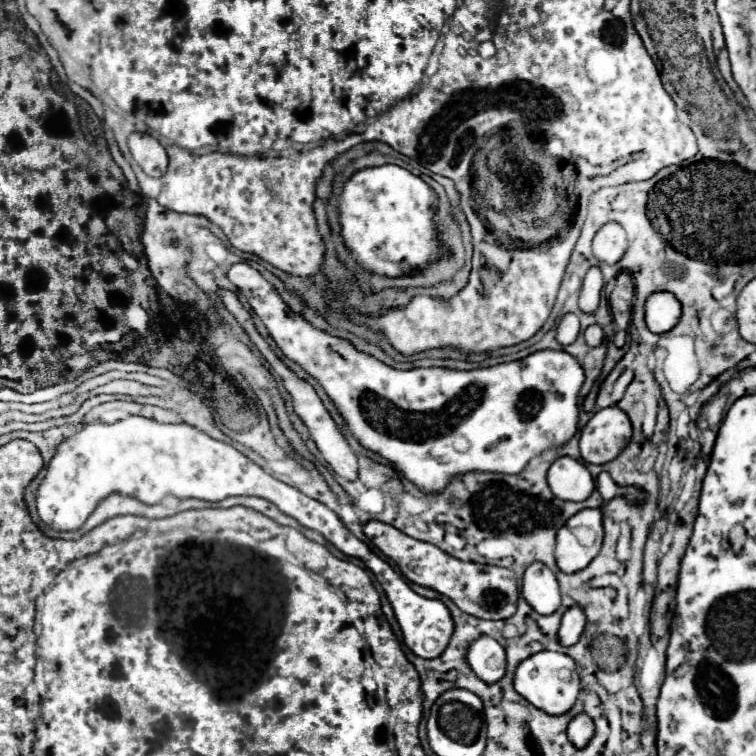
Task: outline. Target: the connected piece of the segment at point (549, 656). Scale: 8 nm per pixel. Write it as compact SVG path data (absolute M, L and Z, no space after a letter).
M542 650L538 654L532 654L524 662L520 662L520 666L516 668L516 676L514 676L514 688L532 706L544 710L546 714L560 716L560 714L566 714L574 706L576 696L580 692L580 680L578 680L576 664L570 656Z

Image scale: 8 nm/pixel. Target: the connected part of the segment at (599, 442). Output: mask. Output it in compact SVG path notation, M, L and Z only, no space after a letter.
M618 406L596 412L580 432L580 452L588 464L606 464L614 460L628 444L632 424Z

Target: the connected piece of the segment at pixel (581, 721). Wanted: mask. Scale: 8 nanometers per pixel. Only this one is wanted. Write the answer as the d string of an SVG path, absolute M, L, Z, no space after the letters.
M578 714L570 724L568 724L568 738L576 748L584 748L594 736L594 722L586 714Z

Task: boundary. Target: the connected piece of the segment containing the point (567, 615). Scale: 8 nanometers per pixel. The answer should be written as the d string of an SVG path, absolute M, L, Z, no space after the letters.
M572 606L564 612L562 616L562 626L560 626L560 642L564 646L572 646L578 642L582 630L586 624L586 616L580 606Z

